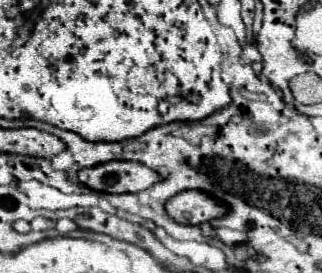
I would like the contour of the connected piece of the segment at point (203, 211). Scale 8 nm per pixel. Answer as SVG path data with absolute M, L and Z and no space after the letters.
M185 190L173 196L165 206L167 214L179 224L203 224L227 214L227 206L207 192Z

